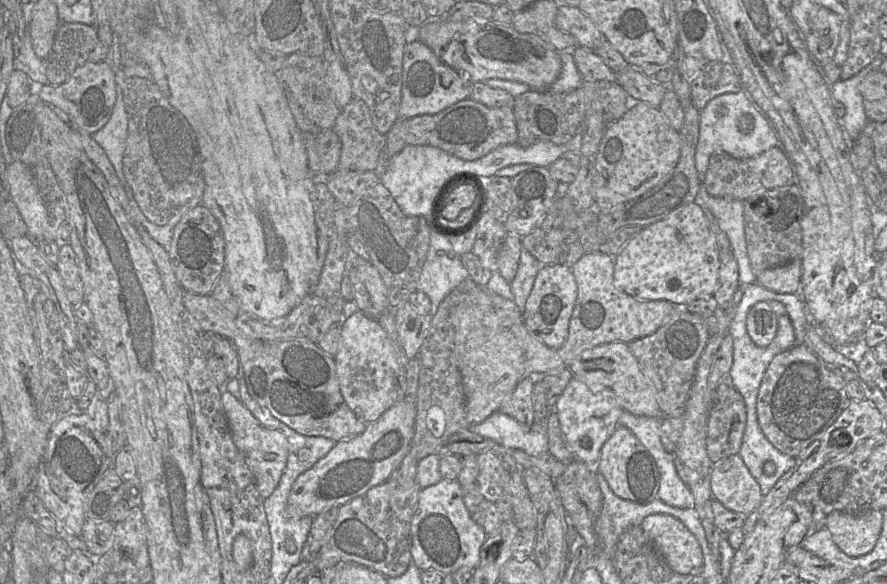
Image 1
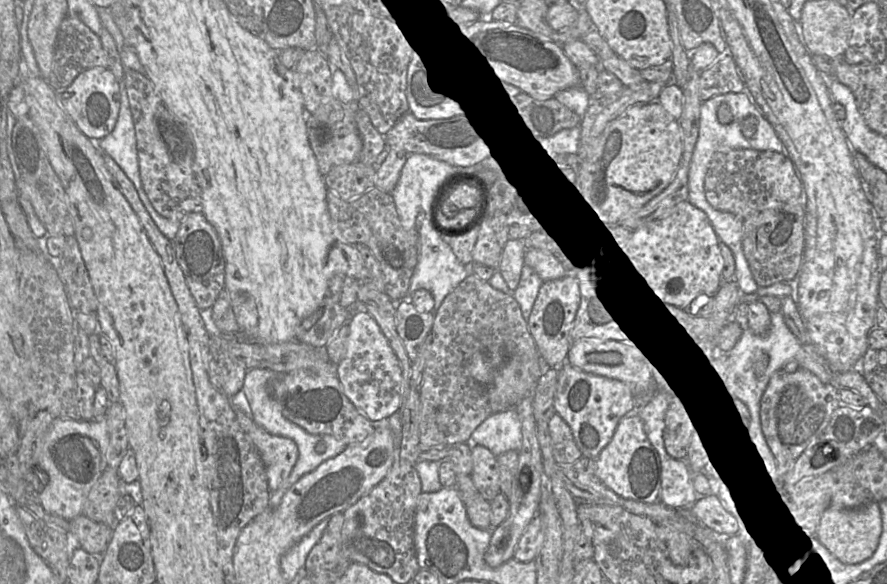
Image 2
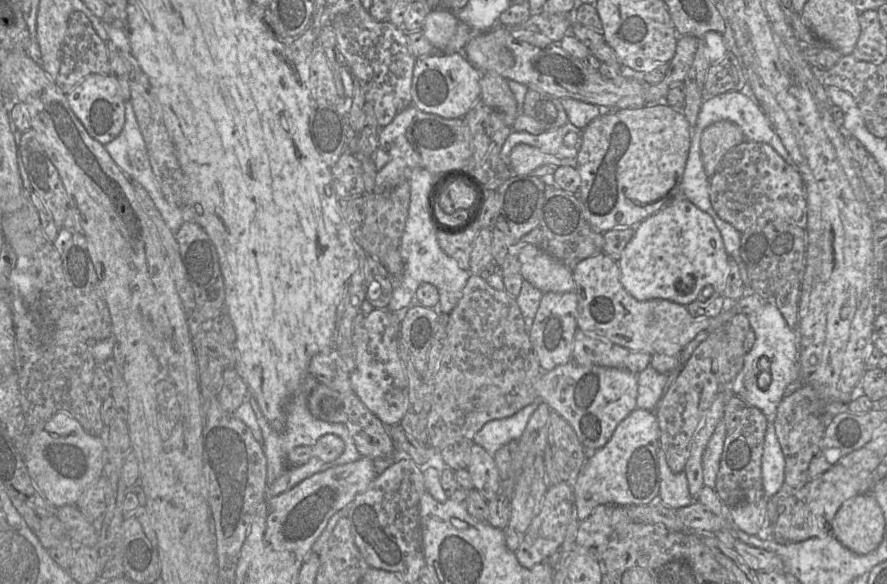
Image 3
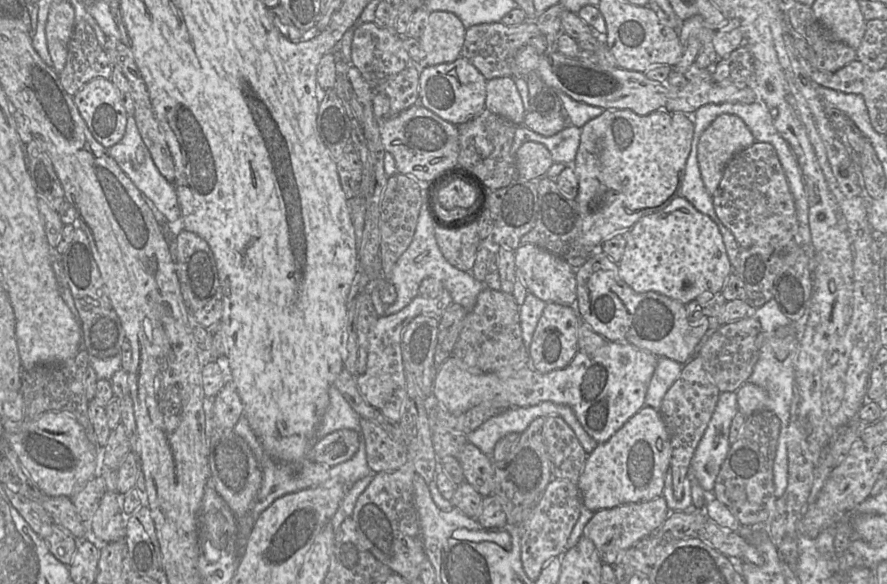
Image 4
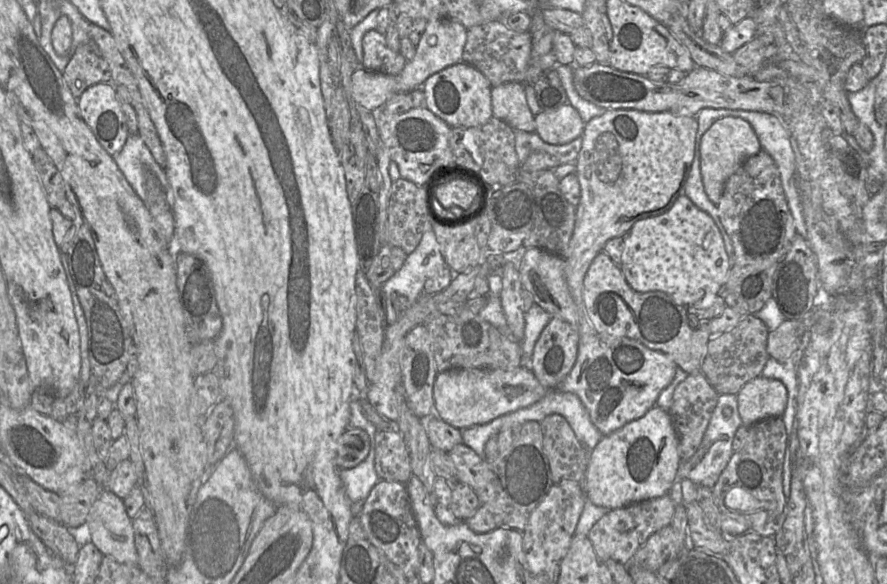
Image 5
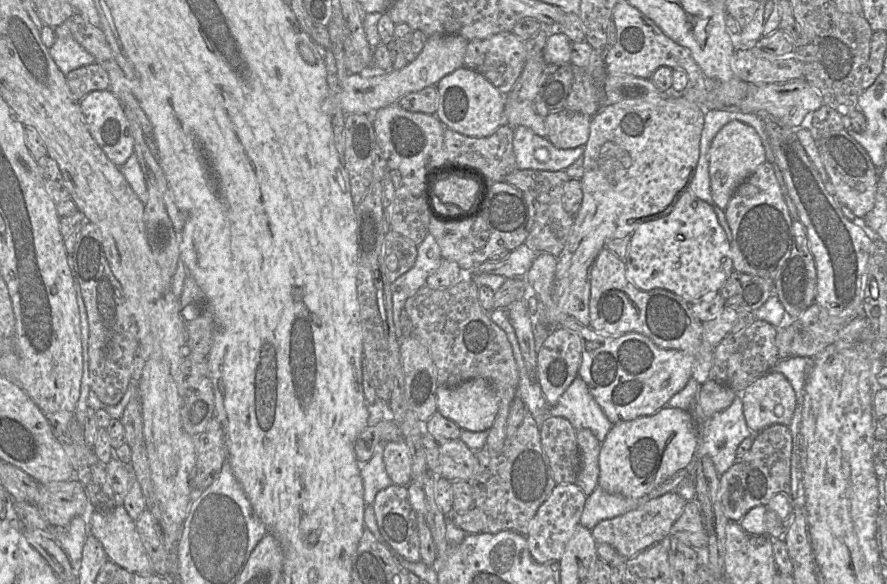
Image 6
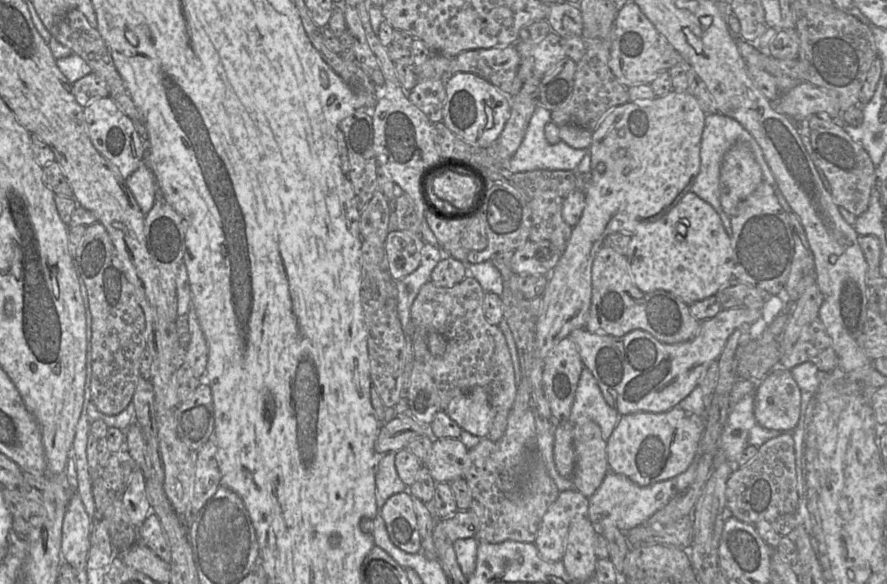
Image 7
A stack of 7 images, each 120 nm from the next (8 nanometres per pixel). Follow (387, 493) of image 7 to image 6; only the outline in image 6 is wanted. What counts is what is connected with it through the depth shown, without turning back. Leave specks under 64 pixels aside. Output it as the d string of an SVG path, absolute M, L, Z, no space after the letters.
M380 442L375 447L371 459L361 464L360 474L363 481L364 501L366 505L372 505L376 494L393 484L388 476L383 461L385 442Z

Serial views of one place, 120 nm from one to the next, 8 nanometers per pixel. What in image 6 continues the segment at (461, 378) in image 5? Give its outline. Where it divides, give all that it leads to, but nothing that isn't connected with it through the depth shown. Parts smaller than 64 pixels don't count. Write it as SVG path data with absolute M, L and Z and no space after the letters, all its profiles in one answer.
M482 378L469 379L454 386L437 388L437 411L452 420L462 430L480 432L489 430L499 409L499 397L491 384Z

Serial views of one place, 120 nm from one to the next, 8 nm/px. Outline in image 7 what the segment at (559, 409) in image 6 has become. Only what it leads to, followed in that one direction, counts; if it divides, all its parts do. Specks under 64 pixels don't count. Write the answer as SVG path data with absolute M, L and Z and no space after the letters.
M583 367L568 422L590 419L599 425L604 440L608 440L620 415L605 401L598 383L589 369Z

